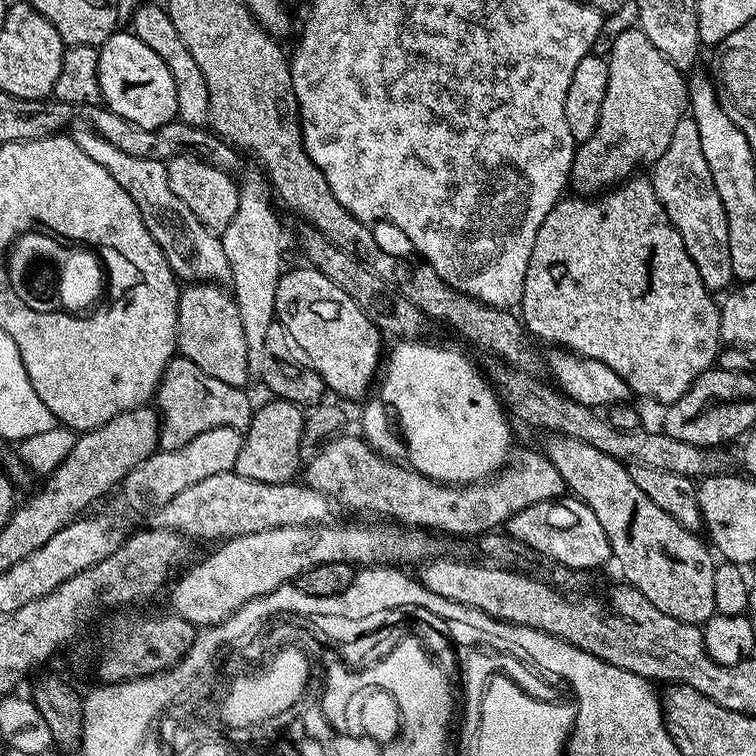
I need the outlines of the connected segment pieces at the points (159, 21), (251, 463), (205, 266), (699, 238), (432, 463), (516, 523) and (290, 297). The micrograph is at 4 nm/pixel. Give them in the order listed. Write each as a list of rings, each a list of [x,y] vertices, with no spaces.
[[[142,2],[134,9],[130,19],[130,31],[137,36],[162,62],[166,62],[166,70],[170,70],[170,78],[174,78],[174,98],[176,99],[176,119],[190,126],[205,127],[210,118],[210,94],[206,87],[206,77],[202,74],[198,62],[194,62],[190,50],[186,50],[186,42],[178,35],[174,22],[170,22],[170,14],[163,3],[148,4]]]
[[[268,398],[264,405],[252,413],[252,421],[243,429],[242,450],[238,450],[235,472],[254,482],[287,484],[301,471],[300,448],[305,447],[304,418],[306,412],[300,405],[279,398]]]
[[[87,126],[77,127],[74,132],[76,145],[81,148],[98,166],[102,166],[134,198],[134,206],[142,214],[142,222],[146,222],[146,230],[158,242],[166,262],[184,282],[224,282],[229,279],[228,263],[220,236],[209,230],[190,211],[190,206],[170,190],[168,181],[168,169],[163,160],[147,160],[146,158],[133,158],[118,146],[110,146],[106,138],[102,138],[97,132]]]
[[[684,115],[678,126],[674,126],[674,138],[670,138],[666,154],[662,154],[662,158],[651,165],[650,179],[662,202],[664,213],[678,234],[682,234],[682,242],[686,242],[686,250],[694,266],[698,266],[702,282],[709,292],[723,293],[734,280],[730,266],[730,234],[726,210],[722,206],[722,198],[718,198],[710,166],[706,166],[706,154],[702,154],[702,138],[698,138],[698,126],[692,121],[691,115]]]
[[[404,338],[389,356],[387,353],[379,381],[380,400],[369,399],[363,405],[363,439],[380,455],[403,457],[409,468],[440,484],[463,486],[486,480],[499,472],[510,456],[508,447],[512,444],[512,428],[508,425],[506,409],[489,384],[487,375],[476,369],[475,362],[466,353],[448,344],[427,344],[426,341],[424,338]]]
[[[575,498],[547,500],[526,506],[508,519],[506,531],[509,536],[518,538],[518,542],[526,542],[526,546],[541,558],[548,559],[549,556],[556,560],[552,562],[557,565],[573,570],[600,568],[612,560],[612,547],[606,538],[606,530],[602,530],[594,510]]]
[[[303,267],[292,268],[289,272],[287,269],[281,275],[274,294],[276,320],[290,330],[294,342],[298,342],[306,358],[310,358],[314,370],[322,374],[329,393],[337,392],[348,400],[363,401],[369,395],[372,379],[374,384],[382,368],[382,333],[342,286],[334,286],[334,282],[317,268]]]

